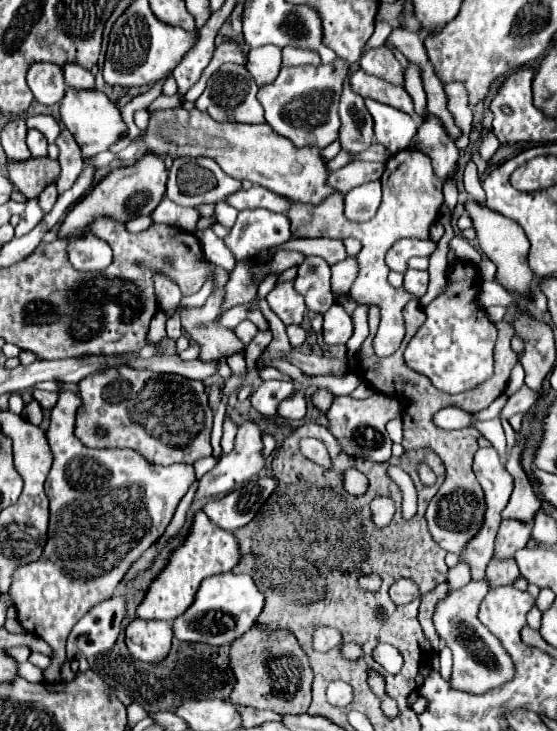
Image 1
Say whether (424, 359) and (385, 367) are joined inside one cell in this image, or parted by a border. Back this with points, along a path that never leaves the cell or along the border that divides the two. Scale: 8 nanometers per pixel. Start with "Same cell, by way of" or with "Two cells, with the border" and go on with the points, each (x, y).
Two cells, with the border (426, 320), (411, 338), (409, 344), (407, 344), (404, 351), (404, 359), (409, 368), (429, 378), (437, 390), (446, 393)

